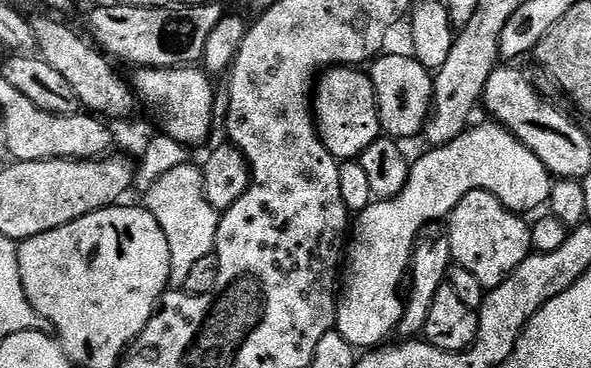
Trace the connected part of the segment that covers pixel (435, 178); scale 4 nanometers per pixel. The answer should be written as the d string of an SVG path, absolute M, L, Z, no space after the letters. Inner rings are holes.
M487 121L488 123L480 123L477 125L469 126L467 131L462 132L458 137L454 137L454 141L450 141L441 147L432 147L428 152L421 157L420 160L415 160L410 169L410 177L406 181L404 191L398 193L398 197L393 199L381 199L373 201L365 211L359 212L355 216L354 222L350 227L350 238L346 243L346 258L342 263L342 286L338 291L338 306L336 309L336 326L335 330L340 332L342 337L346 337L346 341L350 341L350 345L357 349L375 349L385 342L384 339L391 331L395 332L400 325L400 318L404 315L405 300L402 298L402 287L400 291L400 282L405 282L406 272L409 270L412 262L412 248L415 247L418 236L425 230L423 229L427 223L432 223L435 219L440 221L447 220L448 216L458 205L458 201L462 201L462 197L466 197L466 193L471 191L489 191L494 197L498 197L502 201L504 207L509 207L511 211L517 213L529 213L528 211L539 212L545 206L552 192L552 183L546 165L542 165L542 161L536 156L533 151L526 149L526 145L522 145L522 141L518 141L518 137L514 137L514 133L510 133L503 127L501 123L495 121Z

